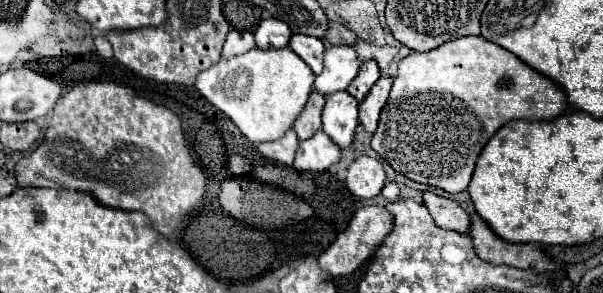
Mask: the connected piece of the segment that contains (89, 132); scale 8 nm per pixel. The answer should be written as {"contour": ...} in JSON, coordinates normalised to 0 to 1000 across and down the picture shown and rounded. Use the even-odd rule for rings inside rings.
{"contour":[[[133,276],[123,290],[123,300],[113,321],[106,321],[96,341],[96,355],[90,369],[90,389],[86,389],[86,410],[83,410],[83,430],[80,430],[80,444],[73,457],[73,485],[56,519],[43,526],[27,560],[27,614],[30,614],[30,635],[76,635],[76,642],[149,648],[159,669],[159,683],[166,683],[172,703],[192,703],[192,710],[202,710],[202,717],[232,717],[232,724],[242,724],[252,744],[252,765],[255,765],[255,778],[265,799],[285,799],[285,792],[292,792],[292,785],[302,778],[302,744],[308,730],[315,730],[335,689],[345,608],[342,608],[338,580],[322,553],[322,539],[315,526],[315,505],[308,498],[308,478],[305,478],[299,403],[285,375],[279,375],[275,362],[255,355],[245,334],[226,328],[219,300],[204,287],[186,276]]]}

